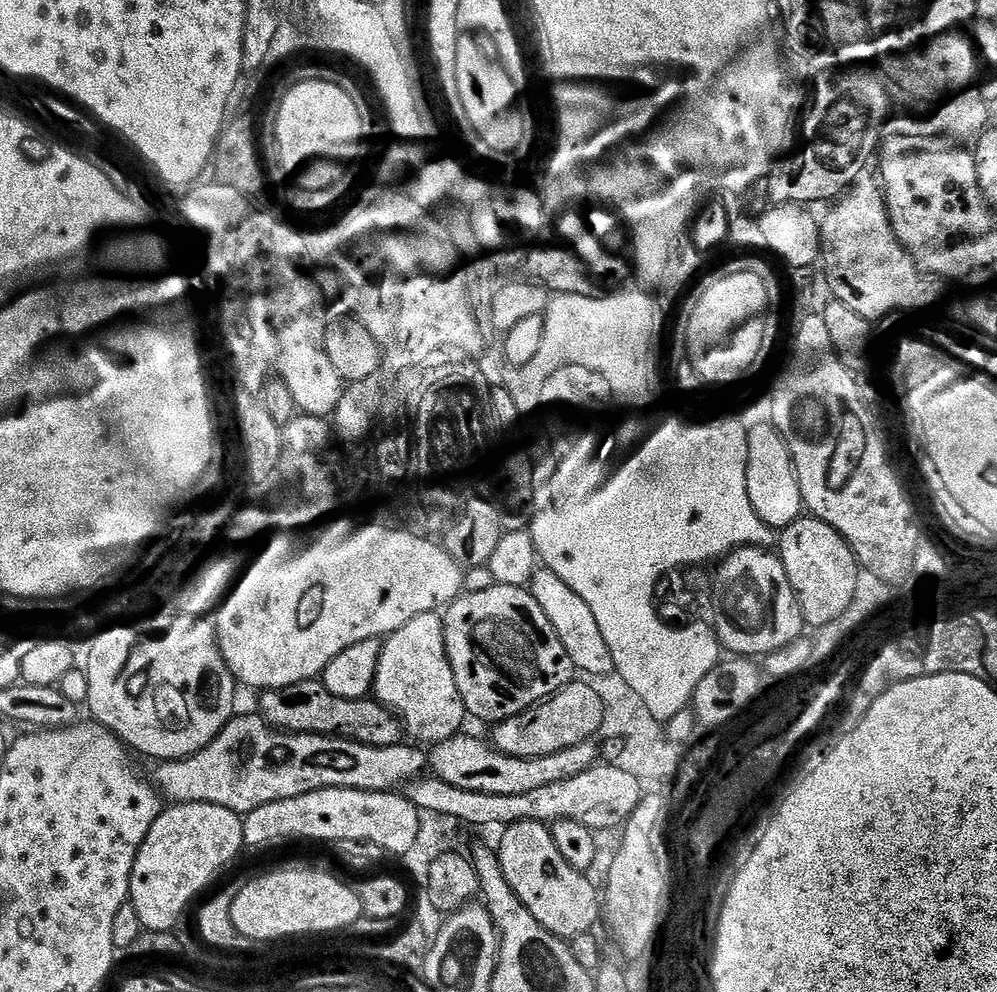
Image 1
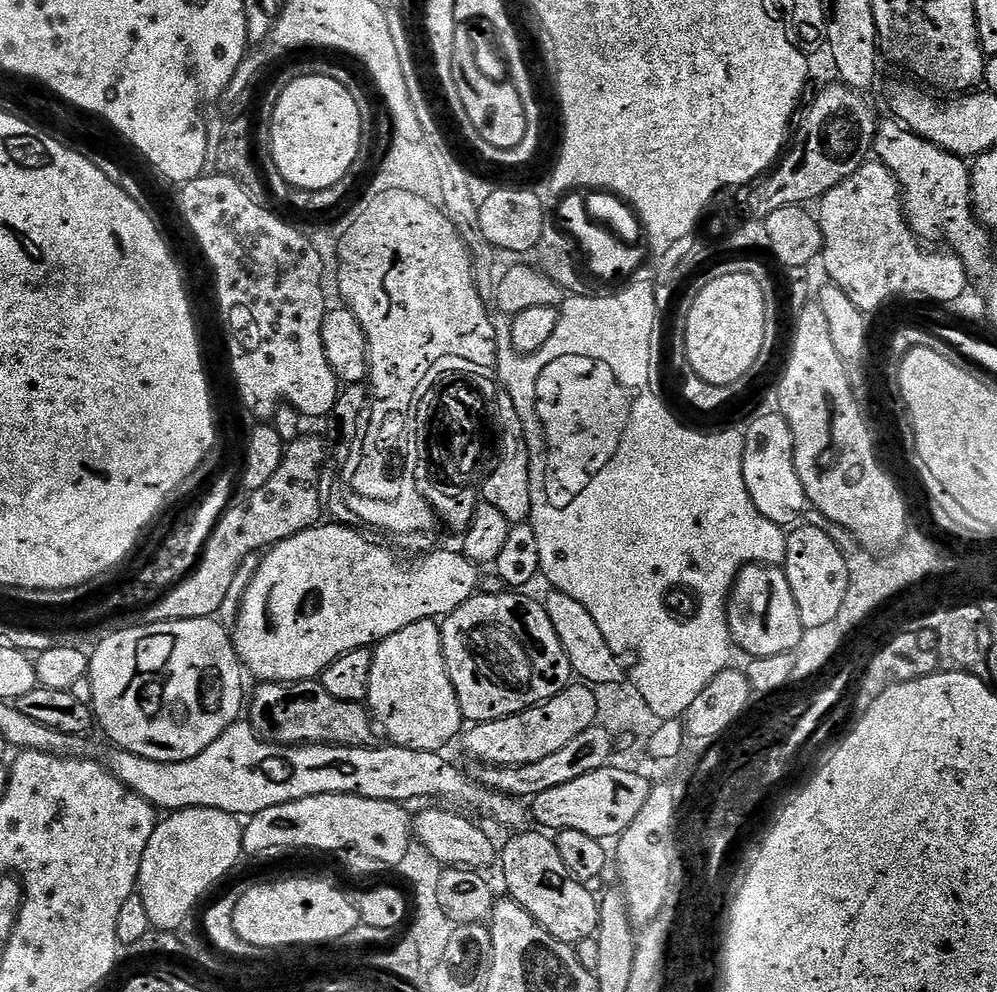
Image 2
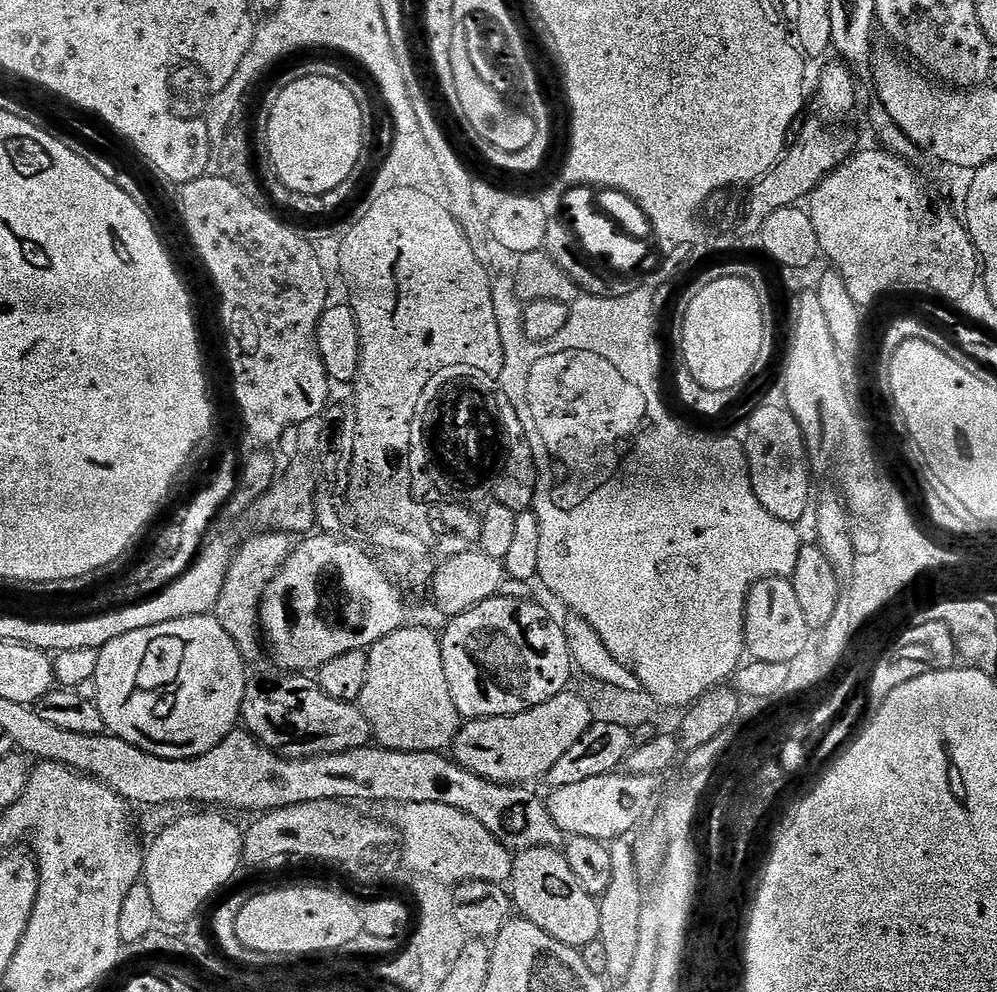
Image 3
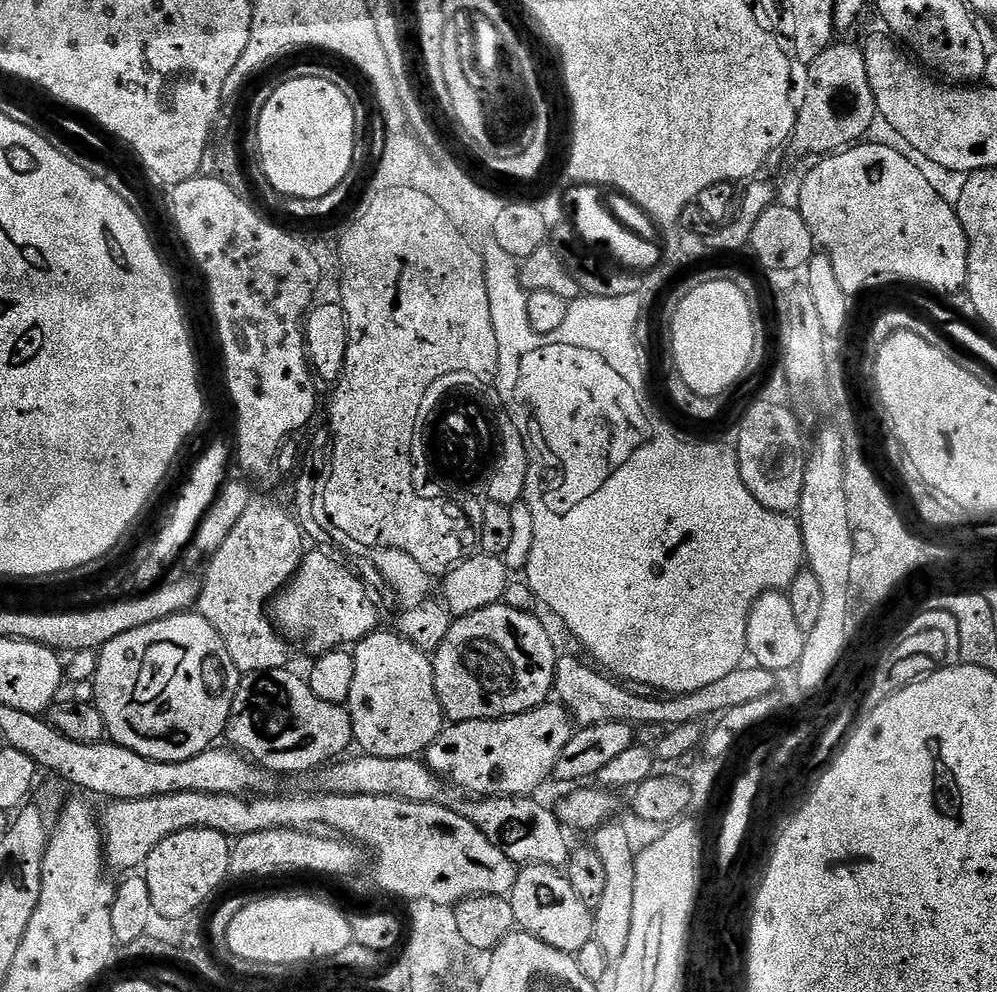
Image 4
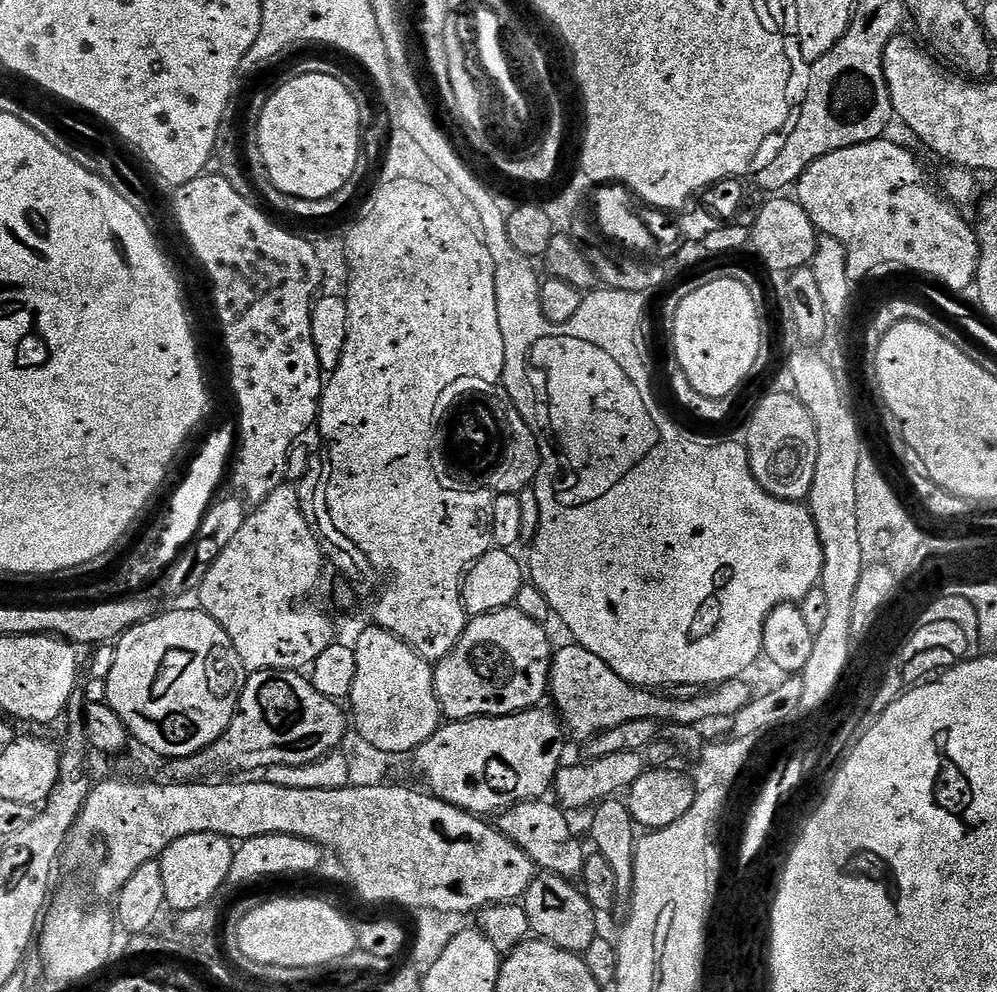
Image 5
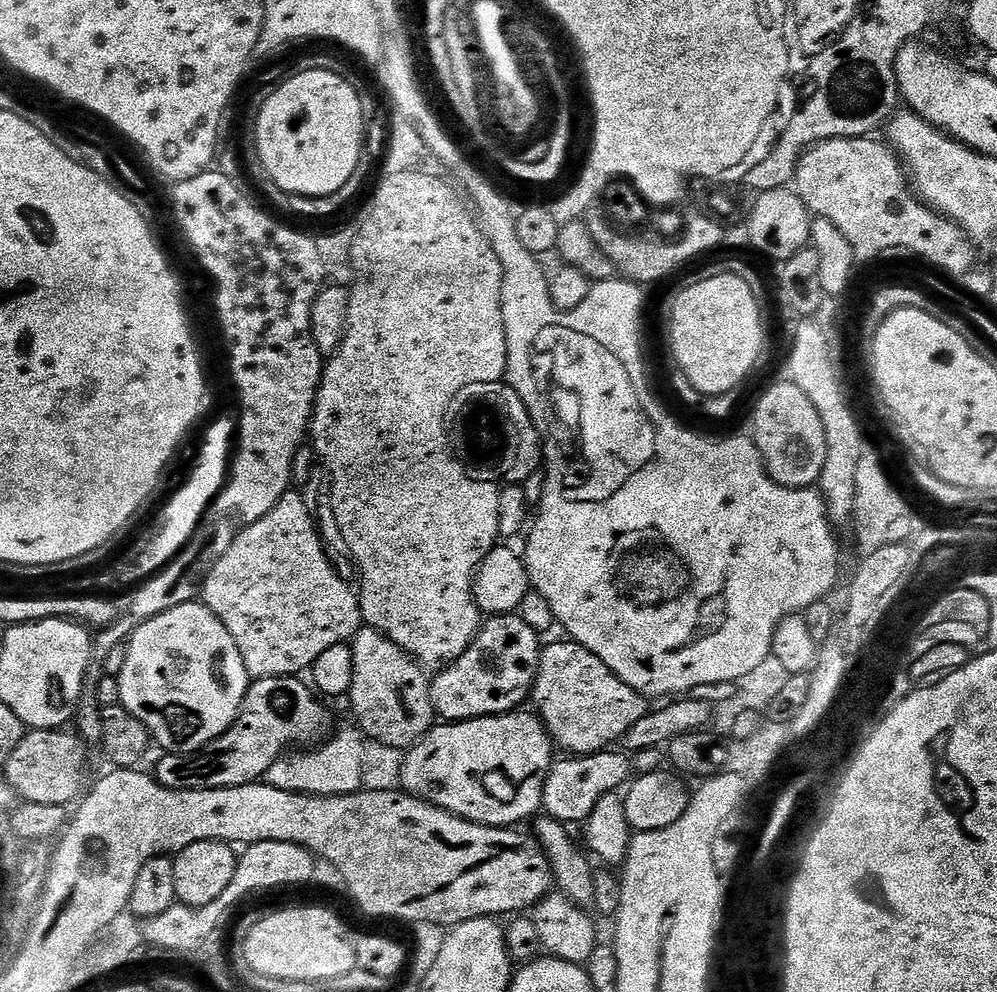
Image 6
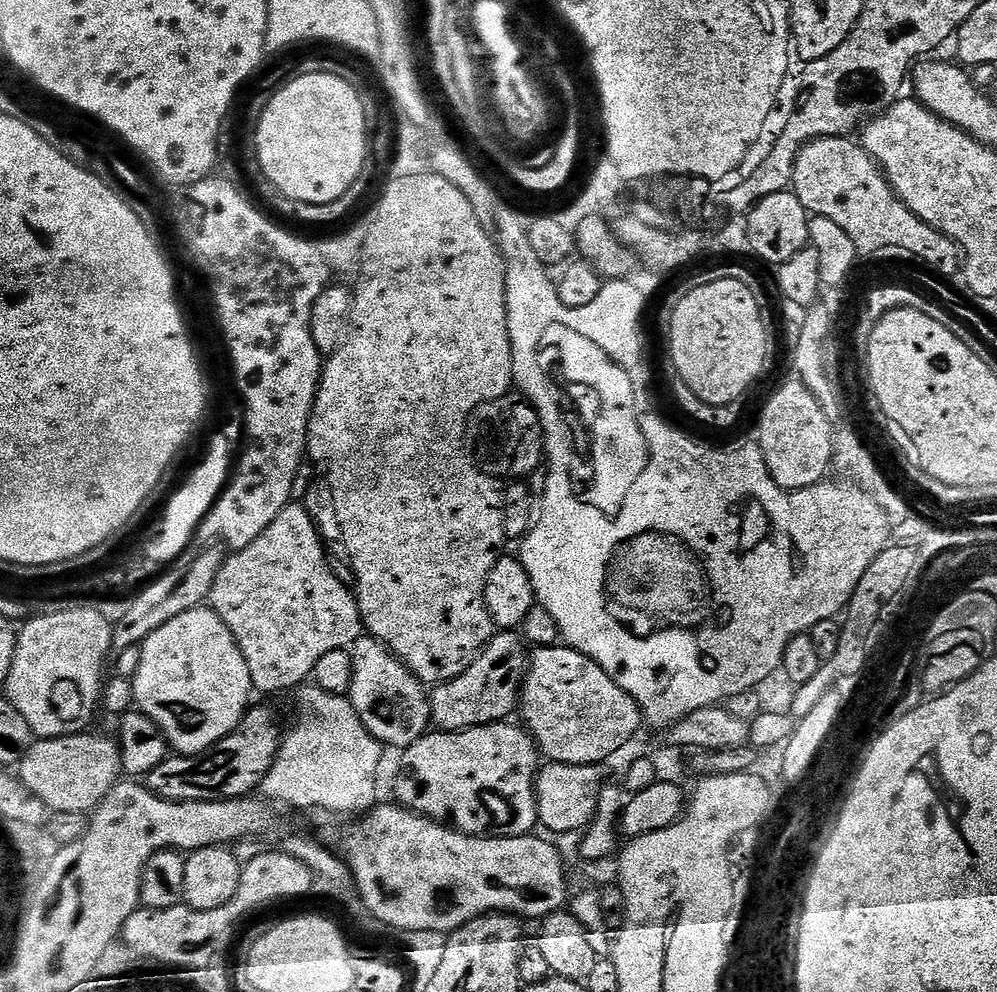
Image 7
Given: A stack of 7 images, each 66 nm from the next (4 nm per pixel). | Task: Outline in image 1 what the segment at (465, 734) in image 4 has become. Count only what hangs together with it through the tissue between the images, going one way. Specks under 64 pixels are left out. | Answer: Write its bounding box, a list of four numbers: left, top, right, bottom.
[491,678,603,758]

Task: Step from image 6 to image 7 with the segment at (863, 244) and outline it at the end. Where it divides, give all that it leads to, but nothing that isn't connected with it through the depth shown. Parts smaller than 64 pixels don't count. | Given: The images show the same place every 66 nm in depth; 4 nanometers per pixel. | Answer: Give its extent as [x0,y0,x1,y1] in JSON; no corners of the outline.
[791,136,956,271]

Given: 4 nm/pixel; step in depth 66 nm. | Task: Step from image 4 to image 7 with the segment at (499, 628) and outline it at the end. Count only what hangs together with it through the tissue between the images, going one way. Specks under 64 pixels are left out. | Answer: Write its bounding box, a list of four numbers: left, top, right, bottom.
[430,630,530,730]

